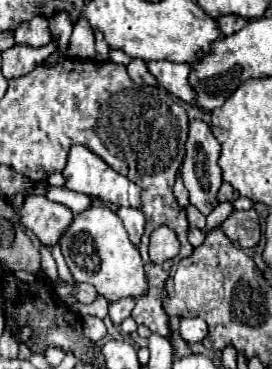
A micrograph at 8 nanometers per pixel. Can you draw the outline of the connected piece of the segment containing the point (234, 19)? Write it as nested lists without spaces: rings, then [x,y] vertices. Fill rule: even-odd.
[[[220,16],[218,22],[220,22],[222,34],[226,34],[226,36],[236,34],[238,30],[242,30],[242,28],[248,24],[248,20],[242,18],[242,16]]]

